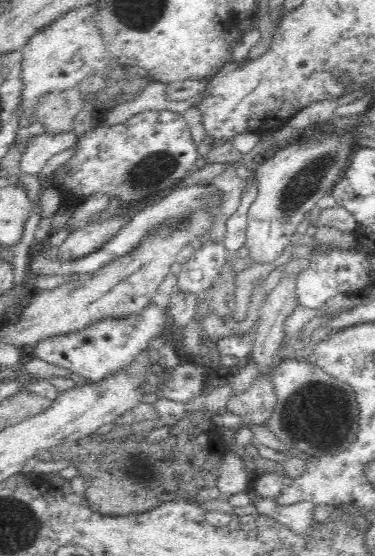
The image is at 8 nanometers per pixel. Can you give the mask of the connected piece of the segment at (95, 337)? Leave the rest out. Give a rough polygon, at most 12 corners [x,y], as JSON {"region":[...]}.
{"region":[[152,302],[38,341],[29,356],[97,382],[166,332]]}

